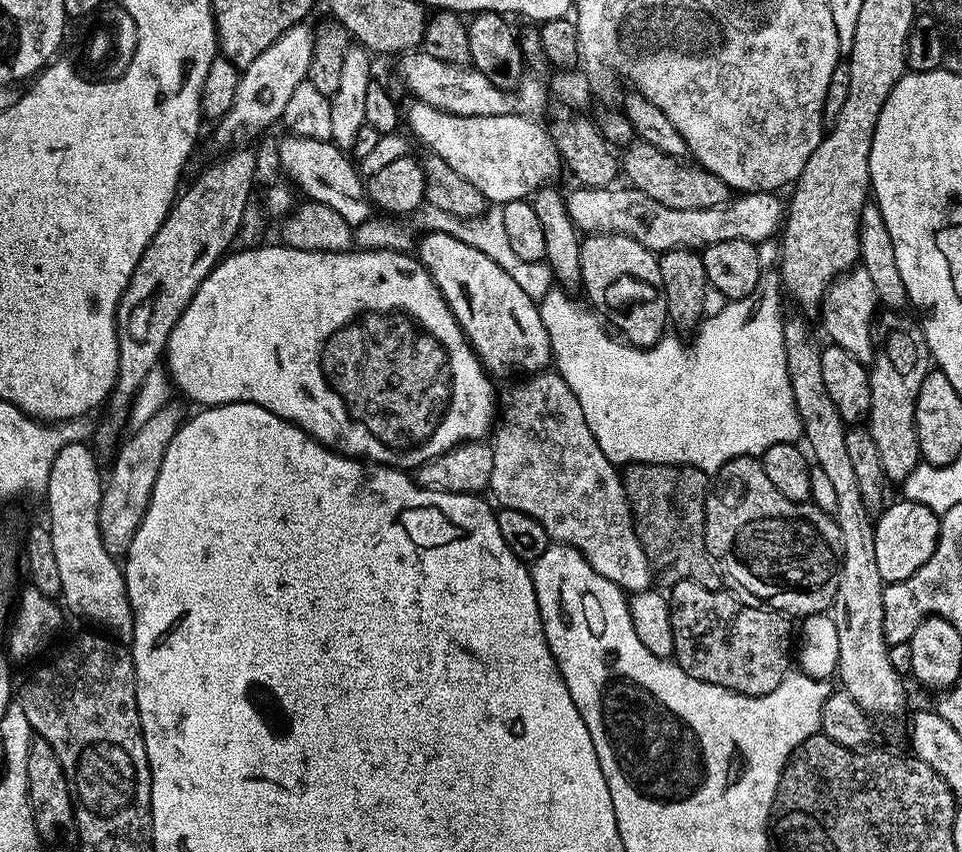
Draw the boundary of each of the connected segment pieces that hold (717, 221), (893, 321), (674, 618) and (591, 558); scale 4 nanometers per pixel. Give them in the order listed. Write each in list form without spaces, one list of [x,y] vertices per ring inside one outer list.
[[[631,186],[616,187],[573,187],[573,192],[569,191],[565,195],[564,201],[574,226],[584,234],[621,232],[630,238],[634,238],[634,242],[642,242],[642,246],[646,246],[651,252],[657,254],[669,252],[675,248],[703,250],[710,247],[714,242],[726,242],[730,238],[738,238],[757,245],[762,243],[764,239],[775,237],[781,231],[782,221],[786,215],[785,201],[783,199],[780,201],[781,197],[774,192],[745,192],[733,195],[726,203],[718,206],[706,206],[702,210],[674,210],[670,206],[662,206],[662,202],[658,202],[655,198],[650,198],[650,194],[642,194],[640,188]]]
[[[884,310],[875,317],[872,337],[872,359],[868,368],[870,382],[870,410],[866,427],[878,446],[878,458],[882,458],[882,470],[889,481],[902,482],[922,463],[918,434],[916,433],[916,403],[918,390],[922,390],[922,378],[930,371],[930,353],[923,327],[903,311]]]
[[[680,580],[671,585],[668,596],[670,626],[674,634],[672,656],[686,674],[714,686],[728,688],[743,696],[770,694],[790,671],[788,651],[794,648],[794,624],[785,613],[755,603],[743,604],[739,595],[731,596],[725,590],[707,588],[693,580]]]
[[[555,370],[537,372],[517,380],[520,381],[510,385],[498,400],[498,423],[490,440],[494,450],[494,471],[488,483],[493,496],[491,499],[500,508],[522,510],[522,514],[530,514],[530,518],[542,522],[549,541],[577,548],[584,555],[584,560],[602,574],[602,578],[614,582],[625,593],[649,591],[653,587],[654,569],[636,533],[625,481],[621,473],[620,476],[616,473],[619,472],[617,465],[611,464],[606,454],[602,454],[594,434],[590,434],[586,414],[582,414],[582,406],[578,406],[574,390],[566,386]]]

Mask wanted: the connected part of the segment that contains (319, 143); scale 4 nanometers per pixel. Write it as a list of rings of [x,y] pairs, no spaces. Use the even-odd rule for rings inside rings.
[[[291,134],[285,137],[276,148],[276,156],[280,159],[285,174],[289,176],[287,179],[297,189],[300,187],[308,200],[317,200],[330,206],[330,210],[338,210],[338,214],[342,214],[342,218],[346,218],[346,222],[353,226],[373,219],[374,205],[368,198],[365,177],[341,149],[331,140],[311,140]]]

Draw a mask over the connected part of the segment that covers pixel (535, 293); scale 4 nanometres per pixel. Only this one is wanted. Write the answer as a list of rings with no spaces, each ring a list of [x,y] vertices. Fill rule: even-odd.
[[[425,202],[417,207],[415,212],[411,213],[410,221],[411,220],[413,226],[418,230],[417,233],[450,233],[454,238],[458,238],[459,241],[466,242],[467,245],[474,246],[476,250],[482,251],[488,258],[498,263],[498,266],[506,271],[506,274],[509,274],[510,278],[513,278],[514,282],[534,301],[538,302],[546,296],[554,286],[552,269],[545,261],[523,261],[523,259],[511,249],[510,241],[507,239],[506,226],[503,225],[502,207],[499,205],[487,207],[483,215],[475,218],[462,219]]]

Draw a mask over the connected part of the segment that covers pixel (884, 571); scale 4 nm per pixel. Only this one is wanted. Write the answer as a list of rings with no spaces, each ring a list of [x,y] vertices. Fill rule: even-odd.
[[[903,498],[897,500],[897,504],[889,503],[874,520],[874,554],[878,558],[878,574],[882,574],[885,585],[910,578],[910,574],[918,571],[930,554],[934,554],[940,533],[940,516],[930,506]]]

